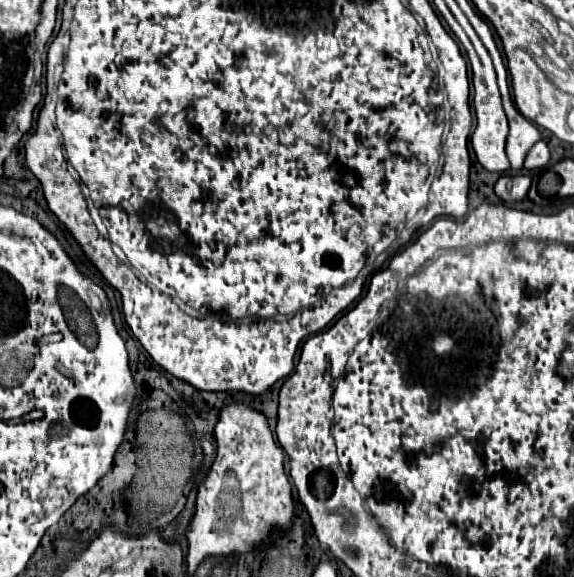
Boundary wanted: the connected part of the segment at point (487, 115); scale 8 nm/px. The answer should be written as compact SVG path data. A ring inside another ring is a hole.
M452 25L452 31L456 35L460 35L462 45L466 49L466 55L470 59L470 65L472 65L472 83L474 83L474 111L476 111L476 129L472 133L472 149L480 161L480 165L488 171L510 171L510 163L508 163L508 157L504 153L504 143L506 143L506 135L508 135L508 121L506 121L506 115L504 115L504 109L502 109L502 99L500 99L500 91L498 91L498 85L496 85L496 73L494 73L494 67L492 67L492 59L488 55L488 51L480 45L480 41L476 37L470 37L470 33L464 31L462 25Z

